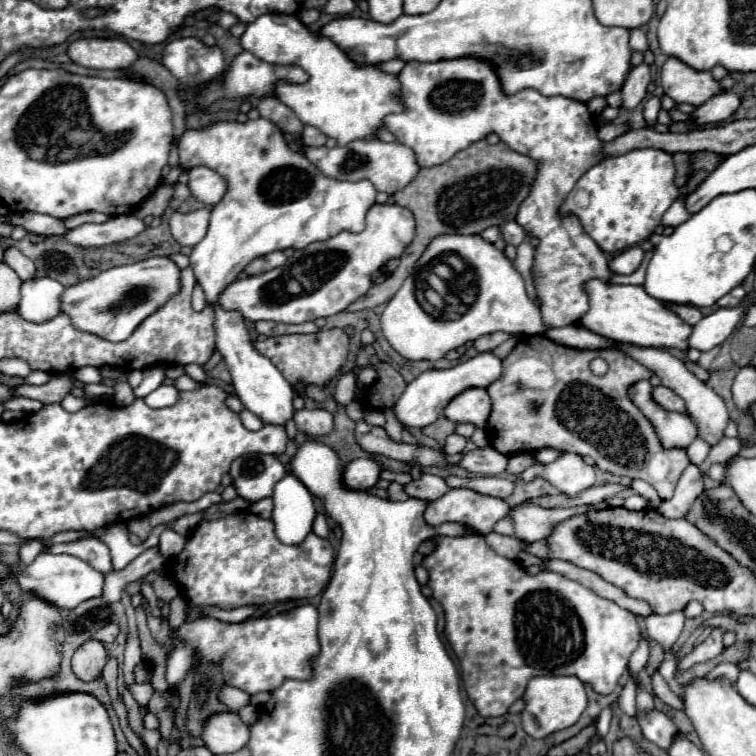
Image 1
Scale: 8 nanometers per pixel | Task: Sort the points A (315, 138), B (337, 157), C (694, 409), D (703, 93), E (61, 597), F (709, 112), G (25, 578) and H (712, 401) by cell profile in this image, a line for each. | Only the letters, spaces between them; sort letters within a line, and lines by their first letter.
A
B
C H
D
E G
F

